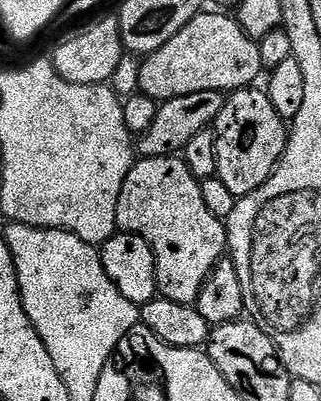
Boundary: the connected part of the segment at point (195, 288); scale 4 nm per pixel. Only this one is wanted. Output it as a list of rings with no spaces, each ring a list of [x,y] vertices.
[[[179,156],[140,157],[136,161],[129,176],[125,176],[125,184],[117,200],[115,225],[124,234],[140,234],[151,245],[157,264],[159,294],[186,306],[198,303],[199,293],[203,285],[207,283],[208,276],[213,273],[218,262],[224,261],[229,250],[224,219],[213,216],[213,212],[205,208],[200,179],[195,178],[193,172],[189,172],[186,162]]]

